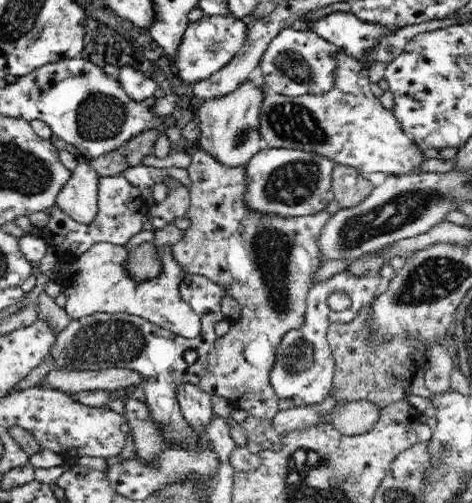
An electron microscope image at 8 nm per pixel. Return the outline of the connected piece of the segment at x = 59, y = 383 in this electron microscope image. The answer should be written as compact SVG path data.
M106 368L99 371L53 369L47 373L47 377L39 383L39 386L73 395L85 391L113 392L130 386L138 387L141 383L143 378L129 369Z

